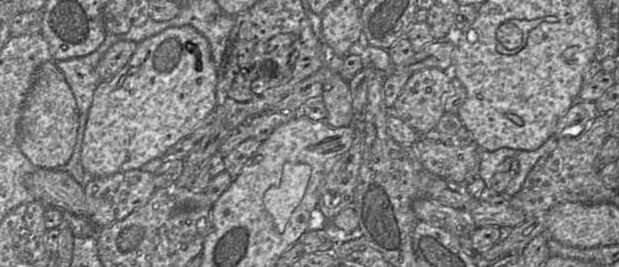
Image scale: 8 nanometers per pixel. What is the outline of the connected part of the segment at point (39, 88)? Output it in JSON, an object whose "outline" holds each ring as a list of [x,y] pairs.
{"outline":[[[55,60],[44,63],[36,72],[34,84],[25,100],[19,122],[17,145],[35,166],[56,169],[70,160],[79,126],[74,94]]]}

